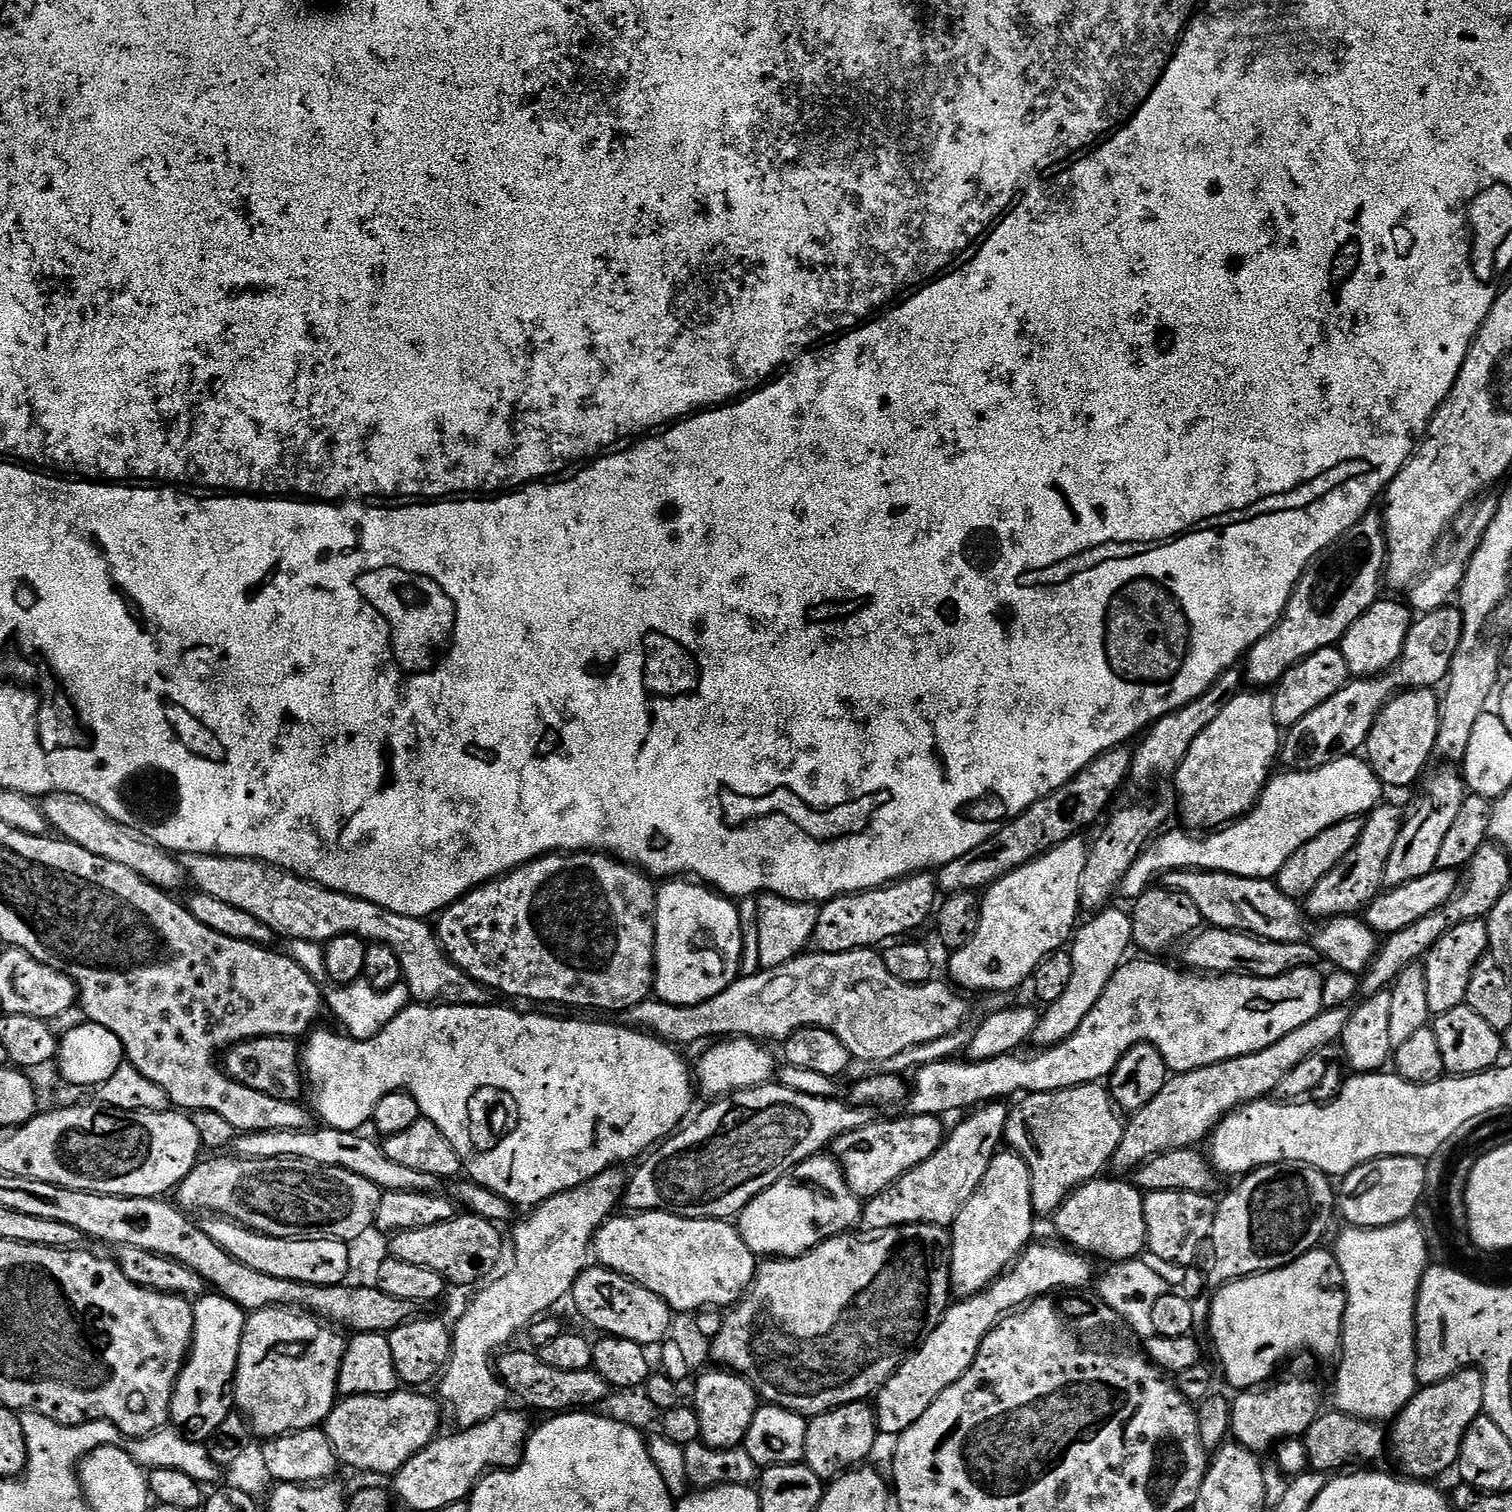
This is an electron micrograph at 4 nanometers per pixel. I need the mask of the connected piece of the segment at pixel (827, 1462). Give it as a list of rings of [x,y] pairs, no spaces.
[[[868,1400],[838,1406],[808,1420],[806,1450],[802,1462],[814,1470],[820,1480],[831,1482],[867,1461],[864,1459],[876,1448],[876,1436],[878,1437],[876,1417],[873,1405]]]

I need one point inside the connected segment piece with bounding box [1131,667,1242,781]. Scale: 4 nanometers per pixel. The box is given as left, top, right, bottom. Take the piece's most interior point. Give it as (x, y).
(1169, 739)

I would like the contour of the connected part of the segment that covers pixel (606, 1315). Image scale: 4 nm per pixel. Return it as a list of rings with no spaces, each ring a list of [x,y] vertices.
[[[589,1266],[581,1272],[572,1287],[571,1300],[573,1306],[584,1315],[585,1322],[605,1336],[630,1338],[630,1342],[656,1346],[671,1330],[674,1313],[665,1300],[646,1290],[646,1286],[603,1266]]]

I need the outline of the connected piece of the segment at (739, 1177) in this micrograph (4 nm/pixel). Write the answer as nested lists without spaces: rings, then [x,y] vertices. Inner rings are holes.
[[[779,1082],[733,1092],[709,1104],[712,1105],[705,1112],[697,1111],[679,1131],[669,1136],[643,1161],[645,1164],[636,1173],[631,1173],[623,1198],[626,1208],[628,1204],[629,1213],[666,1211],[673,1212],[675,1216],[689,1216],[692,1220],[739,1217],[754,1197],[774,1186],[774,1182],[787,1176],[797,1164],[823,1153],[842,1134],[858,1130],[874,1120],[867,1107],[853,1106],[848,1102],[843,1104],[840,1098],[802,1094]]]

